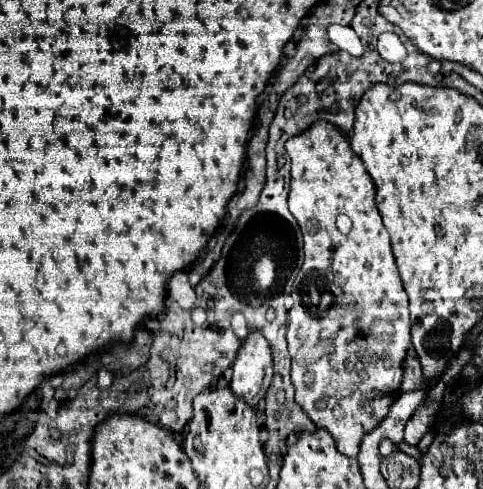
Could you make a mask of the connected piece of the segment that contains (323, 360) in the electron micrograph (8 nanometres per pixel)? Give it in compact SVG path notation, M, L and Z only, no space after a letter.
M316 121L312 127L304 129L302 133L290 137L286 141L286 153L292 161L292 183L290 183L290 197L288 197L288 207L290 213L294 215L294 219L300 225L300 231L304 235L304 265L294 281L294 305L288 311L288 331L286 331L286 339L288 339L288 351L292 357L292 383L296 387L296 401L298 405L302 405L302 409L308 413L308 417L316 423L316 427L328 429L334 437L336 437L336 447L340 447L340 453L348 455L348 457L358 457L358 445L362 441L362 433L366 433L368 429L372 429L372 425L378 425L380 419L384 419L384 415L388 413L388 407L392 405L392 401L400 395L398 393L398 385L400 385L400 377L402 377L402 363L406 357L406 351L410 347L410 317L408 317L408 297L402 289L402 281L394 263L394 255L390 251L390 237L388 231L382 223L382 217L378 213L374 195L374 183L370 179L370 175L364 169L362 159L350 149L348 139L344 137L344 133L334 127L328 121Z

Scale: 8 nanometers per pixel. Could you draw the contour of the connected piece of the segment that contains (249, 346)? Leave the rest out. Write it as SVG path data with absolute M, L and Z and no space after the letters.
M260 329L248 333L234 359L230 389L256 407L272 381L272 351Z

